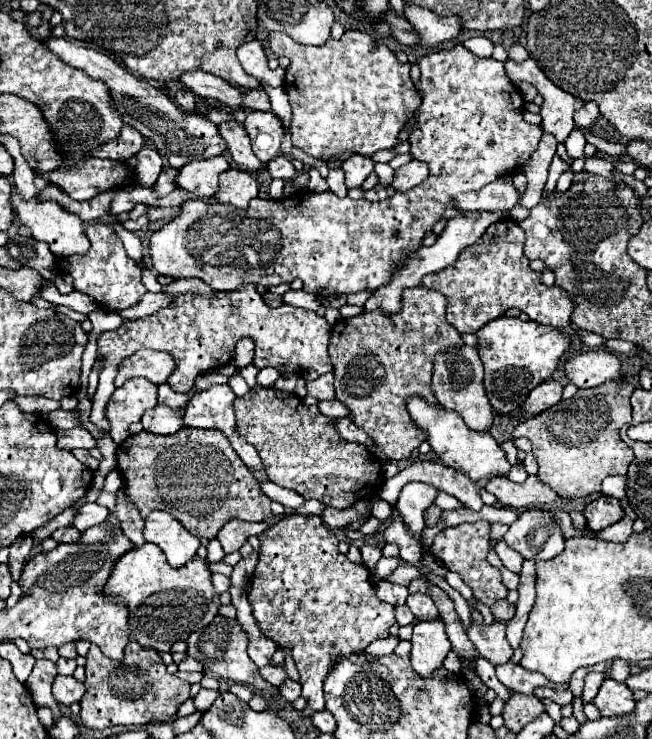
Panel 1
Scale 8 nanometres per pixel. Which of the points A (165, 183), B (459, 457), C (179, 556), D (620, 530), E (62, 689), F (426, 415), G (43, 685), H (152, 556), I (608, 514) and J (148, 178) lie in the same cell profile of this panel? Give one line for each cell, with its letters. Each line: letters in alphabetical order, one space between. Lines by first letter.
A
B F
C
D
E
G
H
I
J

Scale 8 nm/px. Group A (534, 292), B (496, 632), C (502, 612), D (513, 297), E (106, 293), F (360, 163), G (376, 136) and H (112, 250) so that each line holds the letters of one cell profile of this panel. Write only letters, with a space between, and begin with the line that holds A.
A D
B
C
E H
F
G

